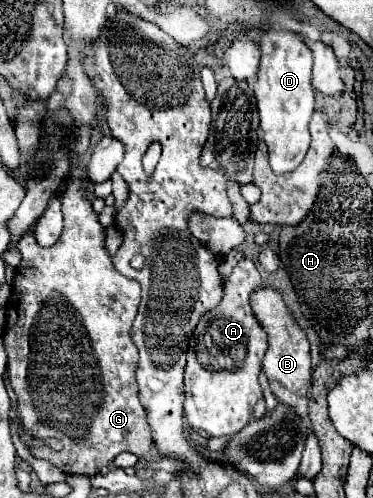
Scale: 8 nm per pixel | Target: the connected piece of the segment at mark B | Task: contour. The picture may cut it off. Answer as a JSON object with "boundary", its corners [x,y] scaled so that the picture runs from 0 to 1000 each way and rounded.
{"boundary":[[[729,574],[686,578],[670,594],[670,610],[676,610],[686,643],[708,655],[708,667],[718,675],[718,703],[713,703],[713,715],[702,727],[702,743],[713,747],[713,755],[724,763],[724,779],[740,791],[745,807],[788,819],[799,799],[820,795],[831,783],[831,763],[836,763],[831,687],[826,687],[815,663],[788,643],[783,627],[772,622],[756,590],[740,578],[729,578]]]}

